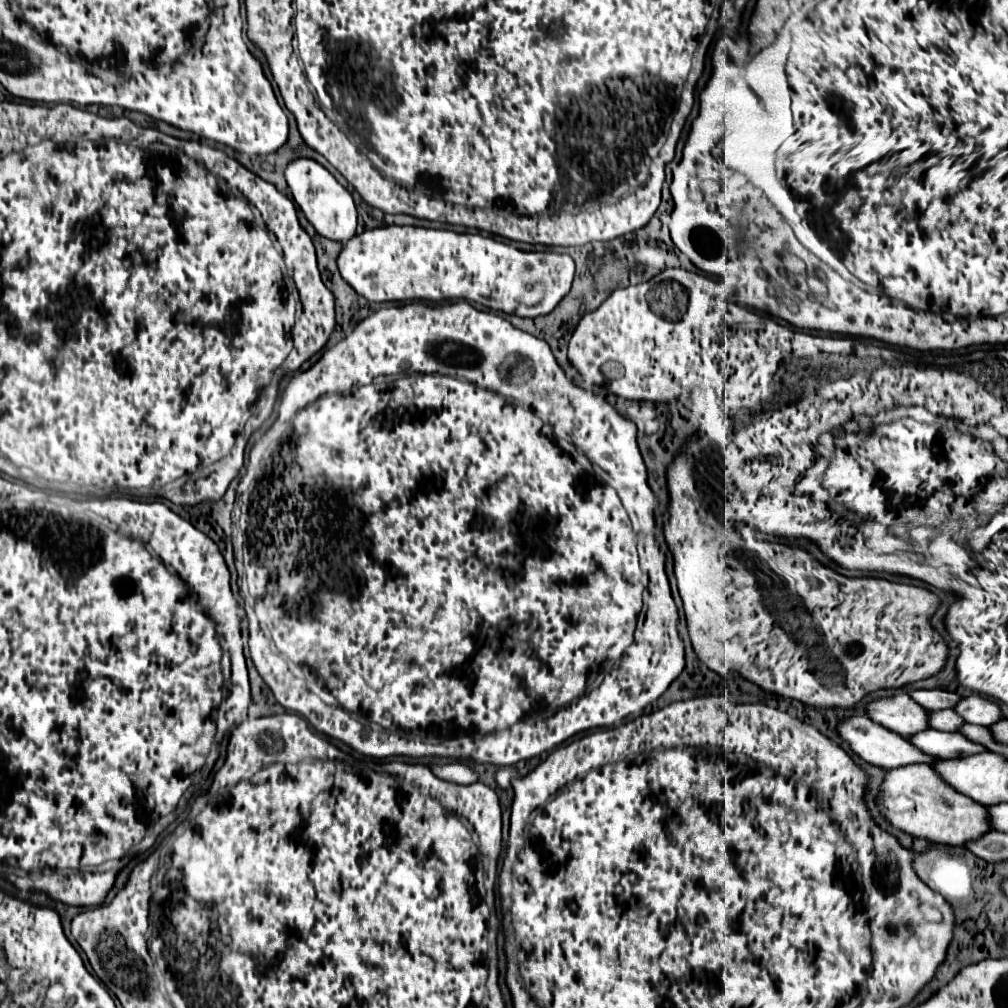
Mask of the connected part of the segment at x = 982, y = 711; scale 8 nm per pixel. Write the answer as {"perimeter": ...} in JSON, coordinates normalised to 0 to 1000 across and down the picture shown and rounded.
{"perimeter":[[[972,689],[956,691],[948,699],[948,705],[958,713],[958,717],[976,719],[976,721],[982,721],[984,717],[990,717],[996,711],[990,697],[986,697],[982,693],[976,693]]]}

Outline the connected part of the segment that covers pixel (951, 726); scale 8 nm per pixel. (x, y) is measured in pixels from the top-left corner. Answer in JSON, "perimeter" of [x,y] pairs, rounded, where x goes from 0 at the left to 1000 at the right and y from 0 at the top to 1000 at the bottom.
{"perimeter":[[[935,703],[923,707],[923,721],[931,725],[950,725],[954,719],[956,713],[952,713],[952,709],[948,709],[946,703]]]}

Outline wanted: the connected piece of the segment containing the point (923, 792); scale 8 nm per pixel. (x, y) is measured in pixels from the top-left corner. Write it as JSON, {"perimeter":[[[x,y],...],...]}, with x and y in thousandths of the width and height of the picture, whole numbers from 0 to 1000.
{"perimeter":[[[909,757],[909,759],[899,759],[899,761],[879,765],[875,787],[905,789],[905,803],[899,805],[879,803],[875,807],[887,820],[907,830],[917,830],[927,836],[956,840],[964,832],[972,832],[972,828],[984,824],[984,820],[980,820],[980,809],[976,809],[976,799],[960,793],[958,789],[952,789],[950,785],[946,785],[946,781],[940,781],[940,777],[933,773],[933,767],[923,759]]]}

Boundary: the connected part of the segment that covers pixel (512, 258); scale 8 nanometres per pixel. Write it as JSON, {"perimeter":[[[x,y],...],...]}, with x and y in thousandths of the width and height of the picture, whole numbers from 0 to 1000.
{"perimeter":[[[395,223],[365,227],[343,239],[335,265],[341,279],[371,301],[460,297],[526,316],[544,313],[563,293],[569,277],[569,259],[562,251],[522,251],[476,231]]]}

